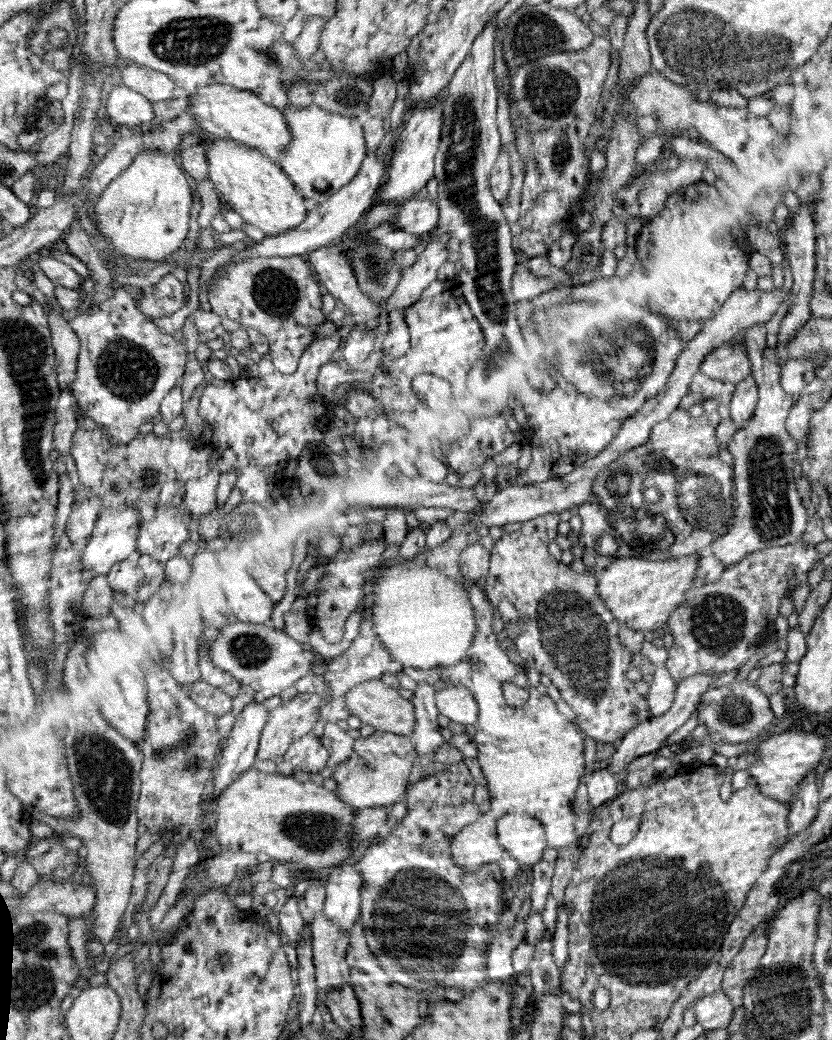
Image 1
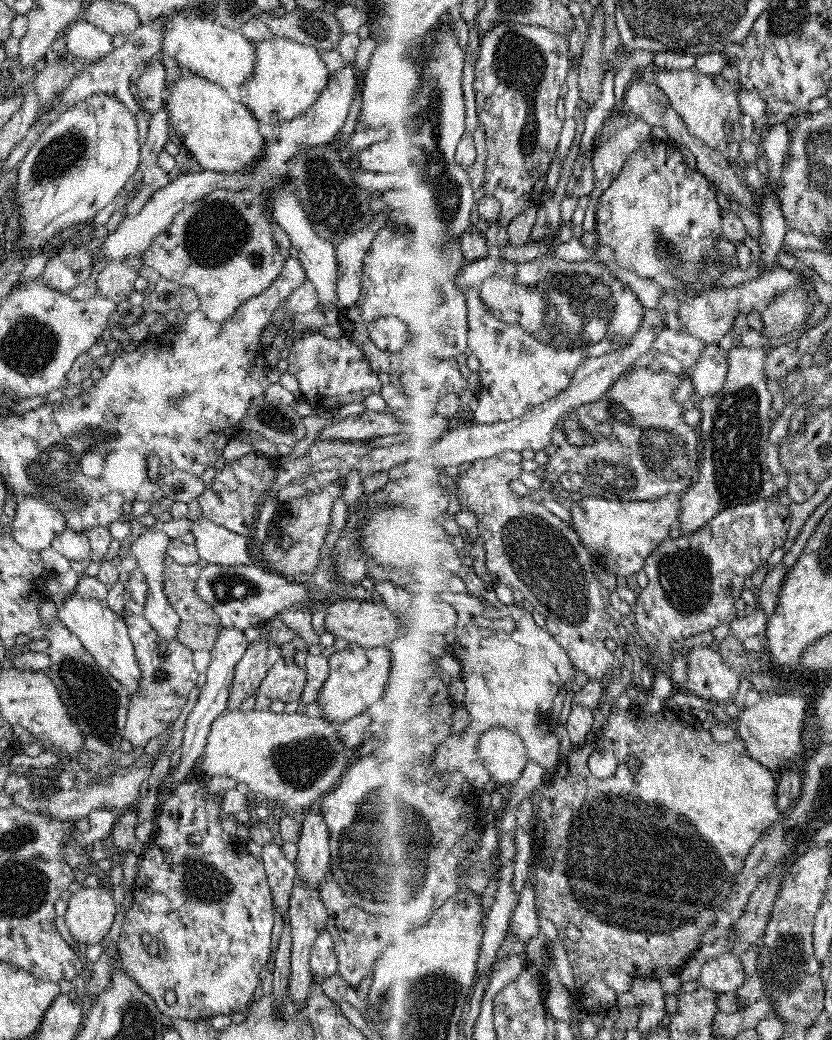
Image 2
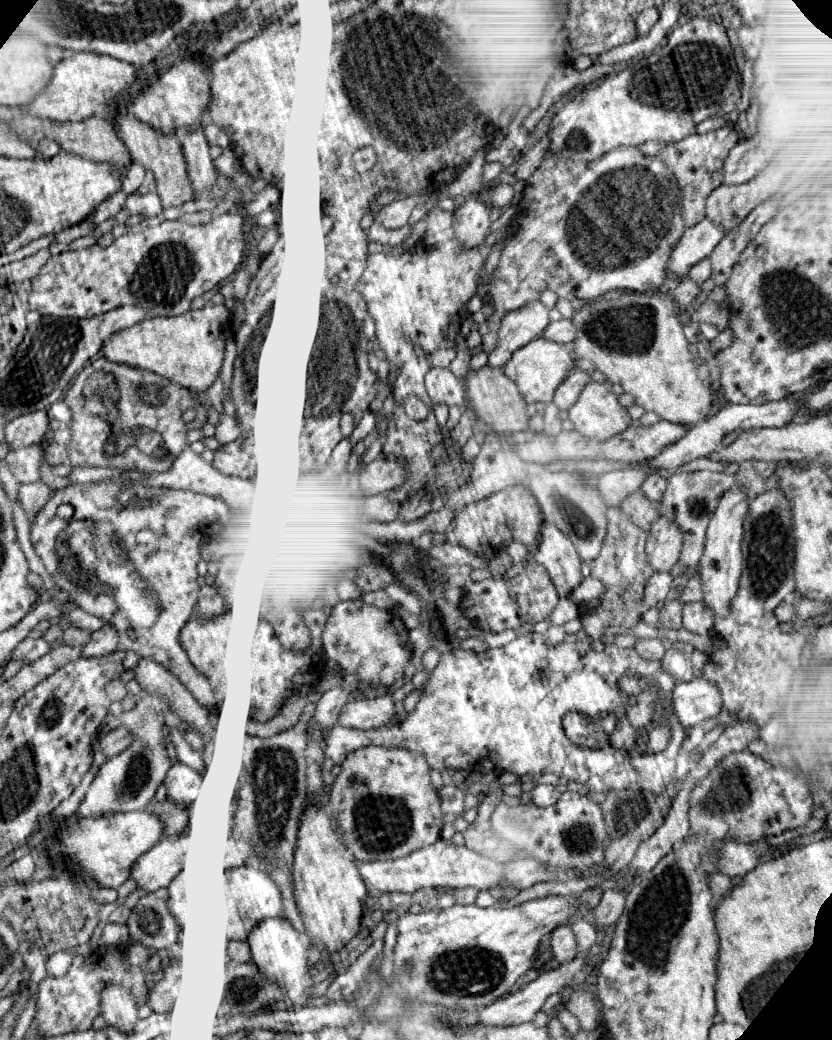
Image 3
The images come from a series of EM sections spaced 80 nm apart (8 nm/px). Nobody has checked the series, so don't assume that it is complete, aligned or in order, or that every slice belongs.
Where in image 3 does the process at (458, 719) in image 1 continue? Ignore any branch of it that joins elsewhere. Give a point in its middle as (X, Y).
(443, 387)

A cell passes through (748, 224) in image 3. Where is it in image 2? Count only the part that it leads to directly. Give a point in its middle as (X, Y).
(281, 874)

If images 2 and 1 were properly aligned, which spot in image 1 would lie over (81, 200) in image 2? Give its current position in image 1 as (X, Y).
(149, 250)

